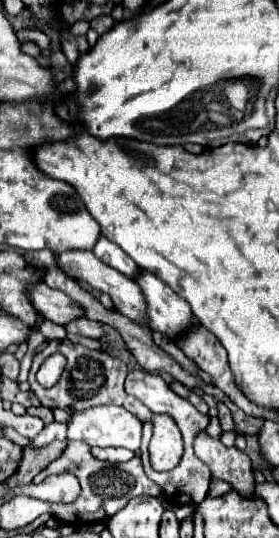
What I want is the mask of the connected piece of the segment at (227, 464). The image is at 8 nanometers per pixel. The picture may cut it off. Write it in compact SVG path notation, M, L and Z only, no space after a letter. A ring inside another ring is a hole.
M206 433L196 437L194 451L210 467L212 477L230 483L242 497L254 497L254 475L246 453L236 447L224 447L220 439L212 439Z

